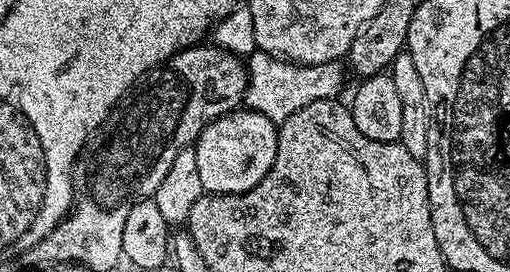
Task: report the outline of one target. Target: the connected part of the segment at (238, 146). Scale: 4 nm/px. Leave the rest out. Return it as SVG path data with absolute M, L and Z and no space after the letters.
M237 109L218 117L196 138L194 150L198 177L209 195L241 195L270 173L274 157L278 153L278 124L257 111Z

